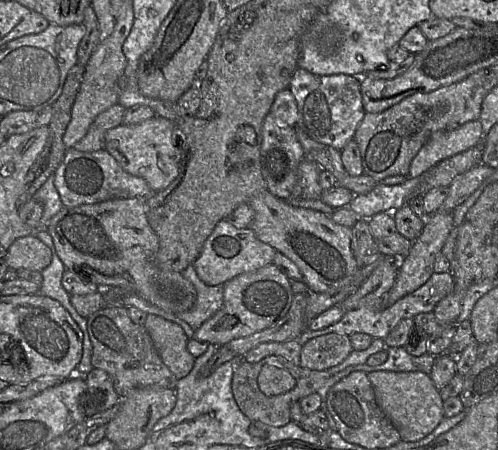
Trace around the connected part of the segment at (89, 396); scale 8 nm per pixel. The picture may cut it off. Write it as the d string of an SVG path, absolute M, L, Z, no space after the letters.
M93 368L86 375L86 385L79 400L85 418L104 412L121 400L109 374L104 370Z

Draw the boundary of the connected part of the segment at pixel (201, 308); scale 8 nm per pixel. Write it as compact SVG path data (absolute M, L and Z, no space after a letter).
M190 264L182 273L195 287L197 299L191 310L175 316L186 322L195 332L205 321L210 319L222 308L224 287L223 285L206 285L198 277L193 264Z

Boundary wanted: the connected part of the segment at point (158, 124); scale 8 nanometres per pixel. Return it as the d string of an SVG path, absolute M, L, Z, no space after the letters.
M155 115L135 125L121 124L110 129L105 136L104 150L131 175L143 178L152 192L167 188L178 176L181 151L176 142L176 123Z

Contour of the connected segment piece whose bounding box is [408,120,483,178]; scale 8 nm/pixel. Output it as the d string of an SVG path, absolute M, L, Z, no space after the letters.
M479 120L466 122L453 130L436 131L411 161L408 177L419 177L439 162L478 145L482 140Z

